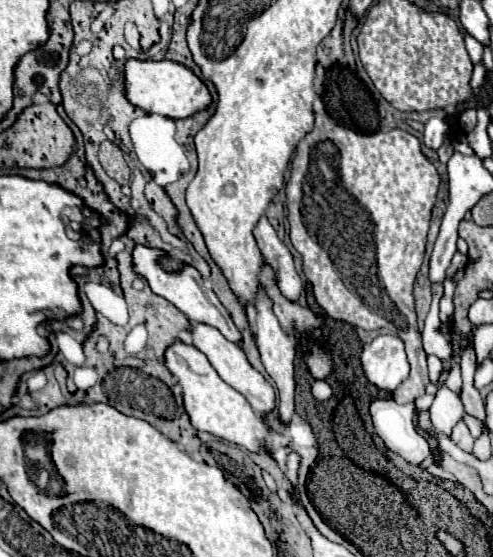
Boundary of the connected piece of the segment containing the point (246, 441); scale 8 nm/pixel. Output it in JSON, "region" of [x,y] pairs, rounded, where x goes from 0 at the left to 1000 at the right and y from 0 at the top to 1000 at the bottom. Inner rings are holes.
{"region":[[[355,614],[335,628],[335,657],[371,697],[371,732],[400,772],[424,776],[448,790],[477,794],[509,811],[554,804],[554,794],[550,797],[538,794],[542,772],[529,750],[513,740],[509,725],[497,718],[493,707],[485,707],[477,697],[469,697],[444,679],[444,671],[432,664],[432,657],[424,654],[412,632],[404,632],[387,618]]]}

